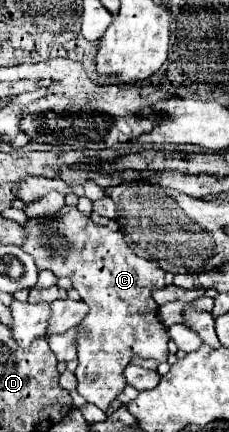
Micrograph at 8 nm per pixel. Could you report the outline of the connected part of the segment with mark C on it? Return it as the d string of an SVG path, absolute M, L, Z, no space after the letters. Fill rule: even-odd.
M71 207L63 213L63 217L55 219L29 219L25 225L27 241L23 245L23 251L29 253L35 259L37 269L47 269L55 277L67 277L71 279L73 287L79 291L81 299L89 305L89 315L81 321L83 335L77 339L77 359L79 367L75 371L79 387L77 391L85 397L87 403L97 405L101 411L107 411L111 401L123 391L125 383L125 367L131 363L131 357L137 355L141 359L155 359L159 363L167 361L169 349L169 333L167 327L159 321L159 307L151 297L153 289L165 287L165 271L159 267L157 261L143 259L133 253L133 249L123 241L121 231L111 231L107 227L95 225L89 217L81 215L77 207Z

